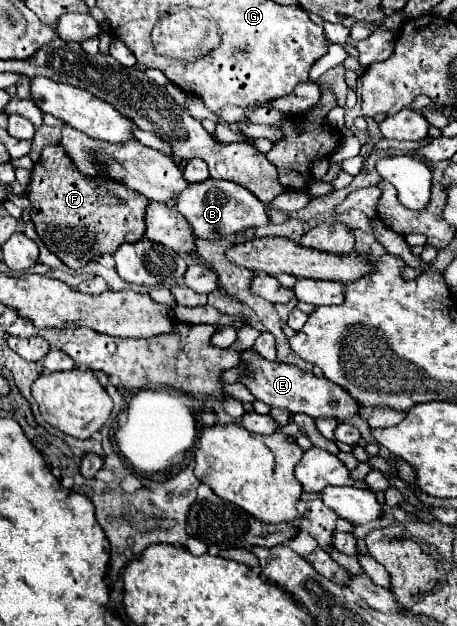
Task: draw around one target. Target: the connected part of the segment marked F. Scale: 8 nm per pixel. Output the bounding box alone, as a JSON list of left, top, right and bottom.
[28,145,148,269]

